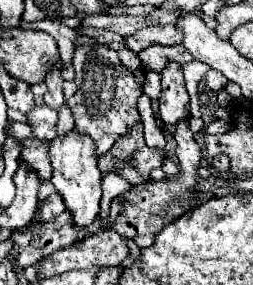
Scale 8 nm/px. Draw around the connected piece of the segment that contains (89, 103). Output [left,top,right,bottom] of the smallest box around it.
[66,44,142,154]

